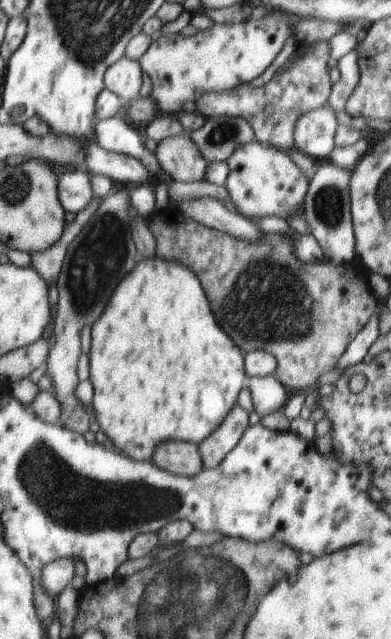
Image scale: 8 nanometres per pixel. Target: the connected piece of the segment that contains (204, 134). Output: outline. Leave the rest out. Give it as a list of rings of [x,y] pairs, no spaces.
[[[212,116],[200,129],[193,131],[191,139],[208,164],[226,162],[239,147],[255,141],[254,132],[249,123],[245,119],[230,116]]]

